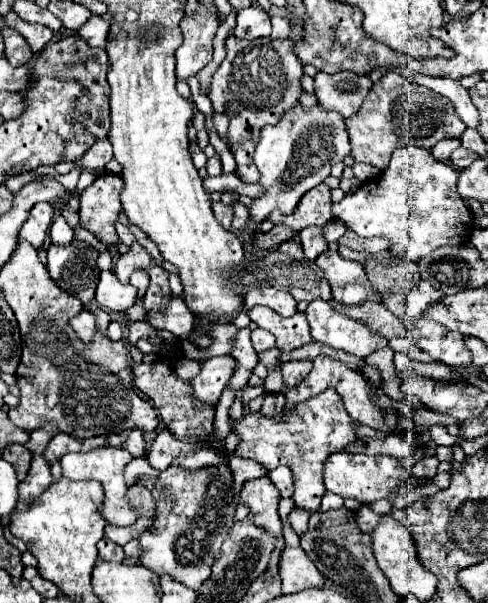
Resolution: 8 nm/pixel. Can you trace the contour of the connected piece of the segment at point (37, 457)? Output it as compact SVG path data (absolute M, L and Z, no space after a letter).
M33 454L29 474L17 488L17 492L19 492L19 502L17 504L31 504L33 500L37 500L37 496L41 496L41 492L49 484L51 484L51 472L49 472L49 466L47 466L45 458L41 454Z

